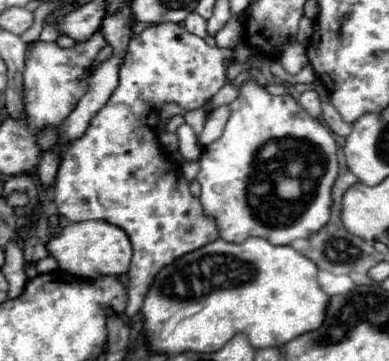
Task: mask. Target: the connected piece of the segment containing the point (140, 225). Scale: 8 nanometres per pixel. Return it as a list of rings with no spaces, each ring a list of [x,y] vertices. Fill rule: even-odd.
[[[157,23],[131,39],[119,69],[119,85],[107,105],[91,119],[83,137],[61,143],[59,129],[53,125],[43,127],[37,135],[37,145],[43,153],[55,151],[59,155],[59,169],[55,175],[55,205],[59,213],[71,223],[101,219],[121,227],[129,235],[133,245],[133,259],[129,267],[129,303],[125,309],[129,317],[139,313],[147,291],[163,267],[217,239],[215,221],[203,215],[199,199],[189,193],[189,183],[185,181],[181,167],[159,147],[155,127],[159,123],[159,109],[163,103],[177,103],[179,107],[193,109],[203,107],[205,101],[209,101],[227,83],[225,71],[231,59],[233,49],[221,49],[189,33],[177,23]]]

